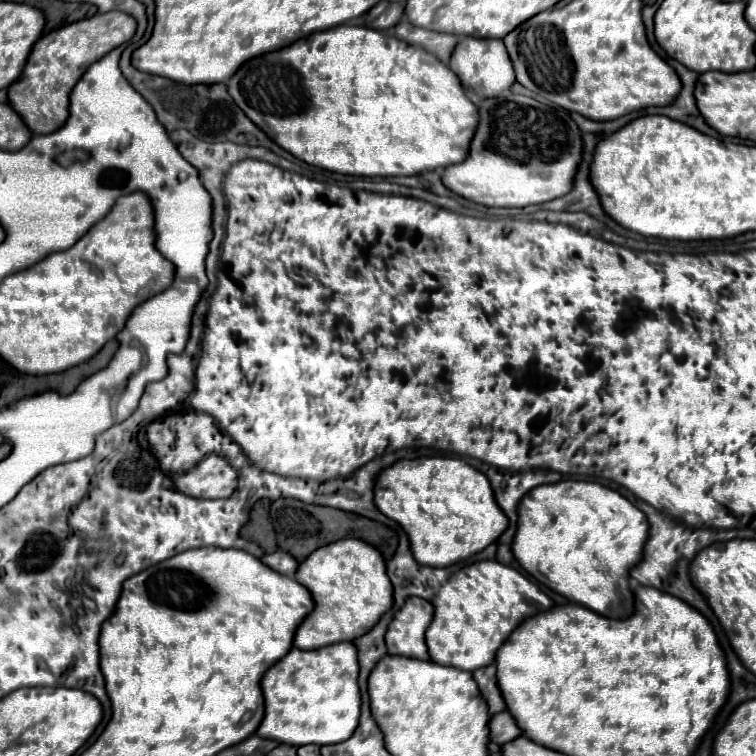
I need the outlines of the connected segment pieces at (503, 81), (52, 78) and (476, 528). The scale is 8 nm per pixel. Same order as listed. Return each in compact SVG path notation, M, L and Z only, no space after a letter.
M462 37L452 53L450 69L460 77L466 91L474 91L480 97L500 95L508 91L516 83L516 71L512 71L512 61L504 51L504 43L500 39L476 39L476 37Z
M122 11L98 13L90 19L82 19L60 29L54 29L40 37L34 45L28 63L16 83L10 85L10 105L24 119L34 135L48 135L58 131L68 119L68 99L72 87L78 83L82 73L112 49L130 41L136 33L136 19Z
M454 457L402 459L394 463L380 473L374 501L386 517L404 527L414 559L428 567L454 565L494 543L508 527L504 511L492 499L488 477Z

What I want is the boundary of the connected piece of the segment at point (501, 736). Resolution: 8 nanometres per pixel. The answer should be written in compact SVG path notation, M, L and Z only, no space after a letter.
M502 711L490 719L490 739L494 743L504 745L504 743L510 743L512 739L516 739L520 735L524 735L524 733L518 727L516 719L508 711Z

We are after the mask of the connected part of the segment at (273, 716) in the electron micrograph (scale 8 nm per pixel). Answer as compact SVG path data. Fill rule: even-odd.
M334 643L318 651L292 649L270 667L262 679L266 717L256 731L260 737L288 745L328 745L352 737L360 721L360 661L352 643Z

